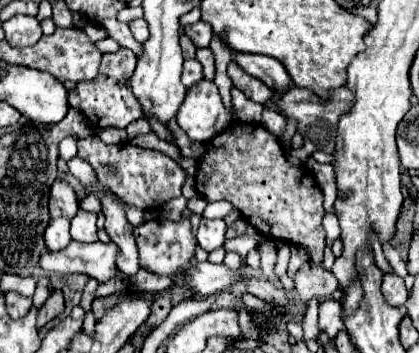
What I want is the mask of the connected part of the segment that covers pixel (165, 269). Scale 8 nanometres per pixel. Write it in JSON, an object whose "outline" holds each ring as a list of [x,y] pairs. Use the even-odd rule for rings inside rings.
{"outline":[[[150,220],[138,228],[134,228],[134,238],[138,244],[138,252],[142,258],[142,268],[146,268],[148,272],[160,274],[160,276],[168,276],[174,278],[180,270],[190,268],[190,260],[194,258],[194,250],[196,250],[196,242],[194,242],[194,234],[192,234],[192,226],[188,220]]]}

